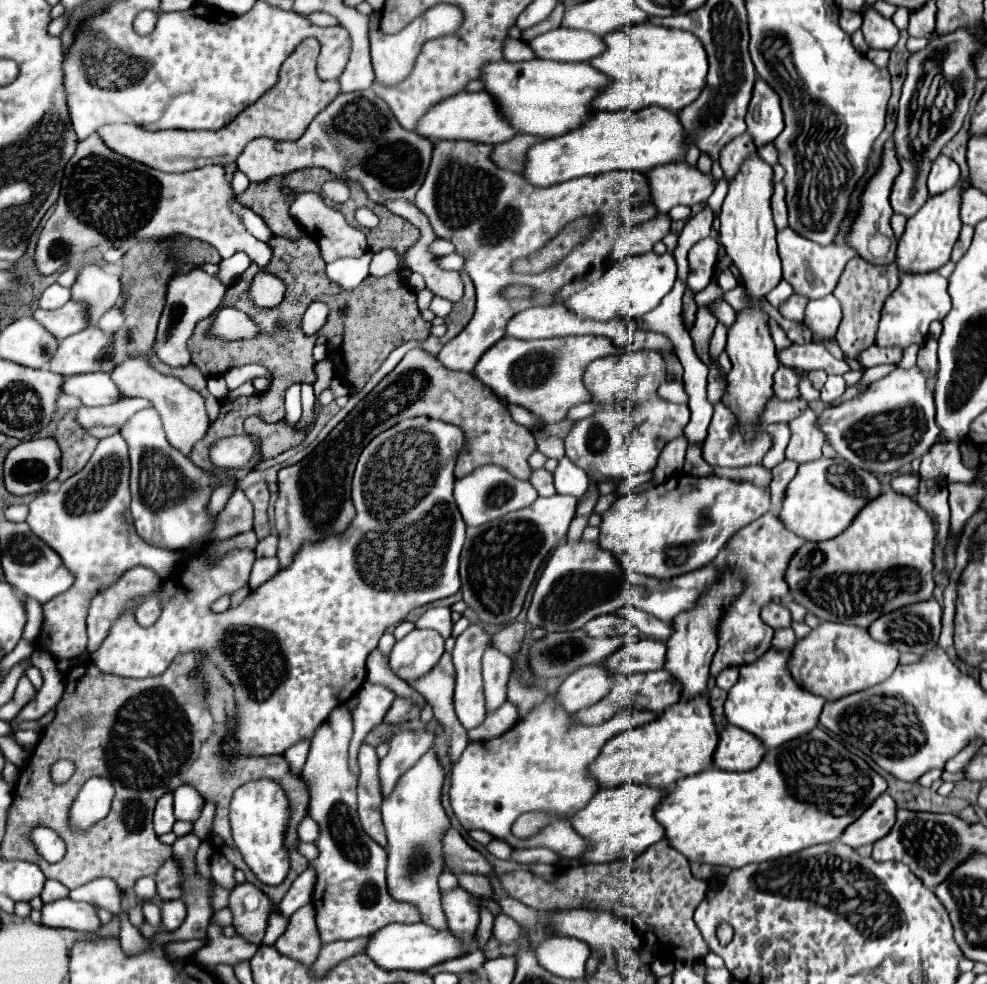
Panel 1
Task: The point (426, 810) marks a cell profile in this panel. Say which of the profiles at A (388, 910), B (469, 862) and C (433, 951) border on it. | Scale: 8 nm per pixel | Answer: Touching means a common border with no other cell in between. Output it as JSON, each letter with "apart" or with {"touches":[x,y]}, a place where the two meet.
{"A":{"touches":[390,892]},"B":{"touches":[443,847]},"C":{"touches":[432,926]}}

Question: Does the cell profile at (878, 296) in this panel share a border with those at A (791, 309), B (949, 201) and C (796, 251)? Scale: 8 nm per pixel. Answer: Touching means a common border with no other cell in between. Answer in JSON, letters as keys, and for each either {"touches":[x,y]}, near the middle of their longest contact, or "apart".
{"A":"apart","B":{"touches":[897,267]},"C":{"touches":[842,272]}}

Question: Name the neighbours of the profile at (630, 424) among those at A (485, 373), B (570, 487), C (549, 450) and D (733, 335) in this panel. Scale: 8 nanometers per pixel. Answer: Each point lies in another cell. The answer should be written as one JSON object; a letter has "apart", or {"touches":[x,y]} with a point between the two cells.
{"A":{"touches":[584,372]},"B":{"touches":[578,466]},"C":{"touches":[563,447]},"D":"apart"}

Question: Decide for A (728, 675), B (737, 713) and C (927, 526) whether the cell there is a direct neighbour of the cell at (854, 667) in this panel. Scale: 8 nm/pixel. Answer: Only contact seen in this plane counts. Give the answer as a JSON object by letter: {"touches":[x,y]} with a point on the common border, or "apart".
{"A":"apart","B":{"touches":[798,683]},"C":{"touches":[844,623]}}

